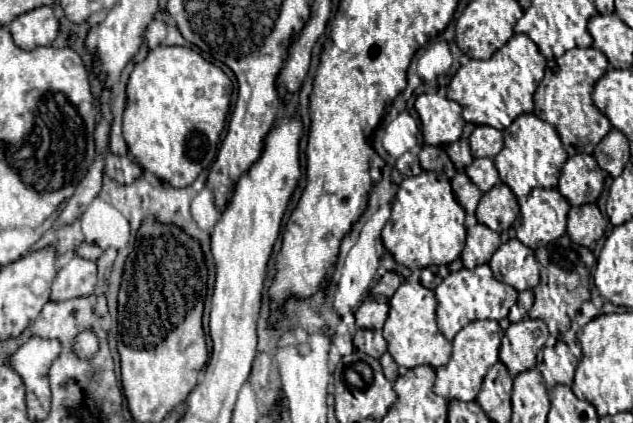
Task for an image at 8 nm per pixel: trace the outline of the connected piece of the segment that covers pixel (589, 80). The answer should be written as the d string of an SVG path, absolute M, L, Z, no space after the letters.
M574 48L546 64L546 74L534 94L534 114L558 130L568 156L592 154L594 146L612 128L608 118L592 102L592 88L606 70L608 60L596 48Z

